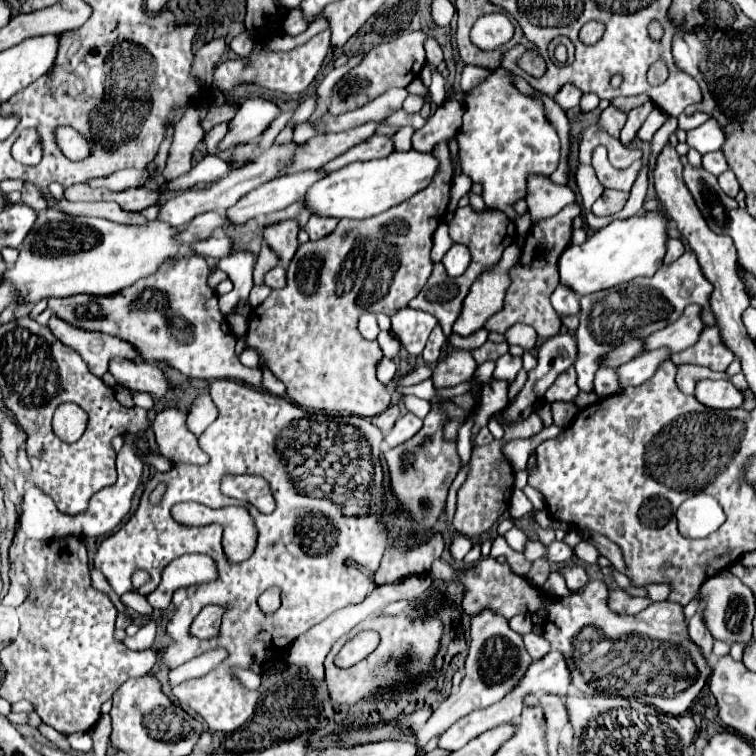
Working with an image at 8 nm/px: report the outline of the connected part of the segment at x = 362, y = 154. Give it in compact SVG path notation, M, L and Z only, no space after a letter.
M375 135L375 137L369 137L367 141L351 147L351 151L331 159L327 165L323 165L321 169L325 173L329 171L335 171L335 169L341 169L353 161L367 161L367 159L377 159L377 157L387 157L389 153L393 153L393 141L389 137L383 137L383 135Z

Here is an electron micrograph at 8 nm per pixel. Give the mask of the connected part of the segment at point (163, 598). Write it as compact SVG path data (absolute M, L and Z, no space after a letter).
M209 555L177 557L165 567L159 587L151 595L147 595L147 601L153 609L167 609L173 591L177 591L179 587L191 587L191 585L210 582L217 576L217 565Z

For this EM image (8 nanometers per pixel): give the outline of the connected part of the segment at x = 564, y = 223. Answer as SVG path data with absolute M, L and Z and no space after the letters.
M571 203L571 205L565 205L557 215L547 217L547 219L539 219L529 229L527 239L525 239L523 249L521 249L521 257L519 257L517 265L509 271L511 285L507 287L503 309L487 321L487 325L485 325L487 331L505 333L511 325L525 323L525 325L531 325L537 331L537 335L543 339L549 339L549 337L559 333L561 321L559 321L555 309L551 307L549 297L555 291L555 287L559 285L557 261L559 261L563 249L567 249L571 243L571 233L573 233L571 225L573 225L573 219L577 215L581 215L581 205Z

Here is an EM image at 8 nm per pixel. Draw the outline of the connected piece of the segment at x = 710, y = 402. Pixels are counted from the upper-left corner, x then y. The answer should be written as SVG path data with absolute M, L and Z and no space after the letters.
M699 381L695 389L695 397L699 403L711 409L737 409L743 405L743 393L733 387L731 381Z

